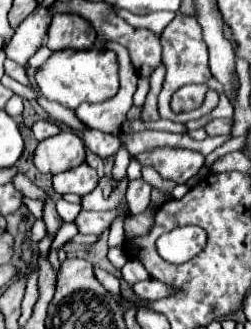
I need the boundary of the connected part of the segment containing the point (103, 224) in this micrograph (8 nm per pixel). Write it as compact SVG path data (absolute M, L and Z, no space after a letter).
M121 200L121 204L117 208L107 210L107 212L85 212L85 210L81 210L79 216L75 218L75 224L79 228L79 234L103 234L105 230L111 228L115 218L119 218L121 214L129 216L127 200Z

